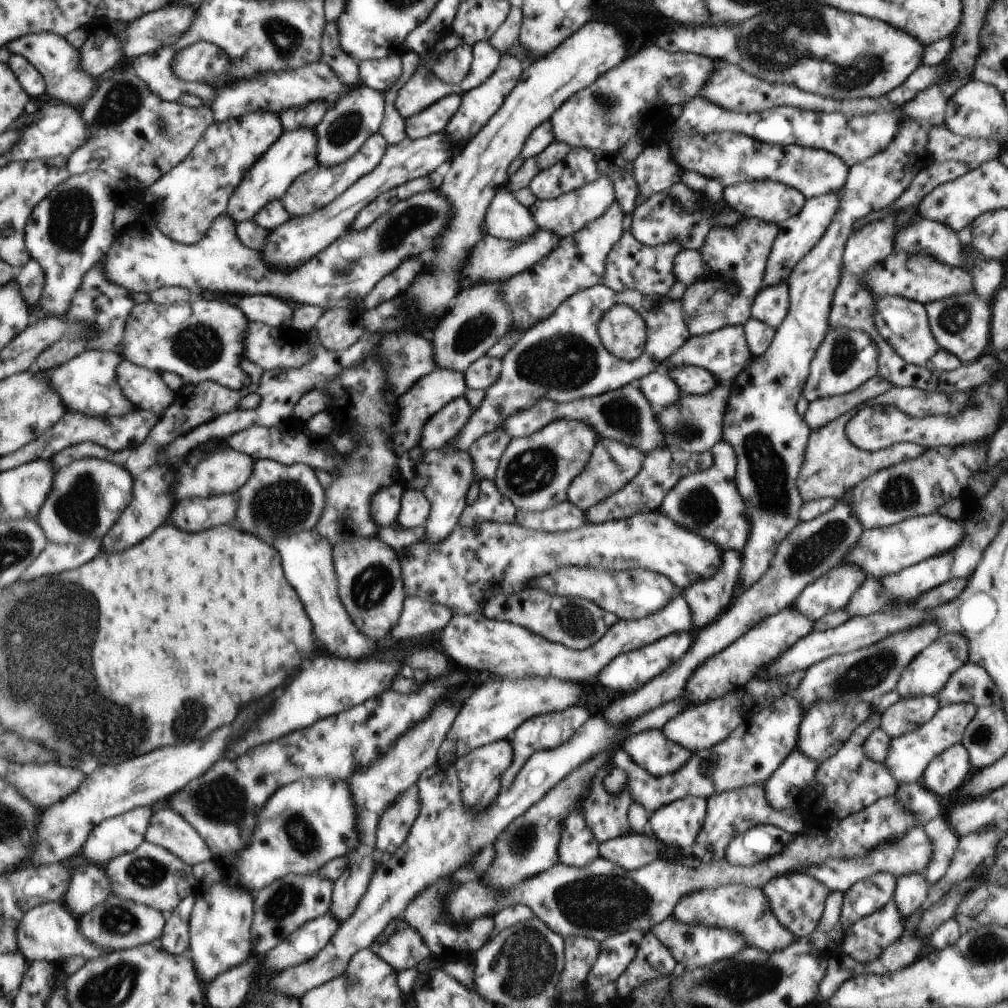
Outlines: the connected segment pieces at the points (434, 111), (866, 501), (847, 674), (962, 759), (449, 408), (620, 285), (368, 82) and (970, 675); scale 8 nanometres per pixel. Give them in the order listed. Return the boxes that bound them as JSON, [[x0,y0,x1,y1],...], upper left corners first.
[[405,94,463,139],[842,444,988,529],[794,622,941,713],[921,743,972,796],[420,397,473,450],[601,230,682,297],[359,54,402,92],[937,664,1005,710]]

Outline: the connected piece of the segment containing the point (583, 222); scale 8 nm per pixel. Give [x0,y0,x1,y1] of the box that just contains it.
[529,176,616,238]

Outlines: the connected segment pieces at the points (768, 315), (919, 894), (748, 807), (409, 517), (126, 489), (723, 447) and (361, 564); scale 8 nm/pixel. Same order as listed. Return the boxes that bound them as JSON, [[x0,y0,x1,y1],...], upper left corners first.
[[751,282,789,329],[893,874,929,921],[688,784,804,863],[400,488,432,529],[39,458,134,544],[660,442,750,552],[335,537,405,640]]

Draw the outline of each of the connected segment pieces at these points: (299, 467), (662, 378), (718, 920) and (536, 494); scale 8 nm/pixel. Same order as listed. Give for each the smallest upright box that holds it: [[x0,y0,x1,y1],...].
[[238,459,328,544],[638,371,682,412],[673,884,797,954],[495,420,598,512]]

